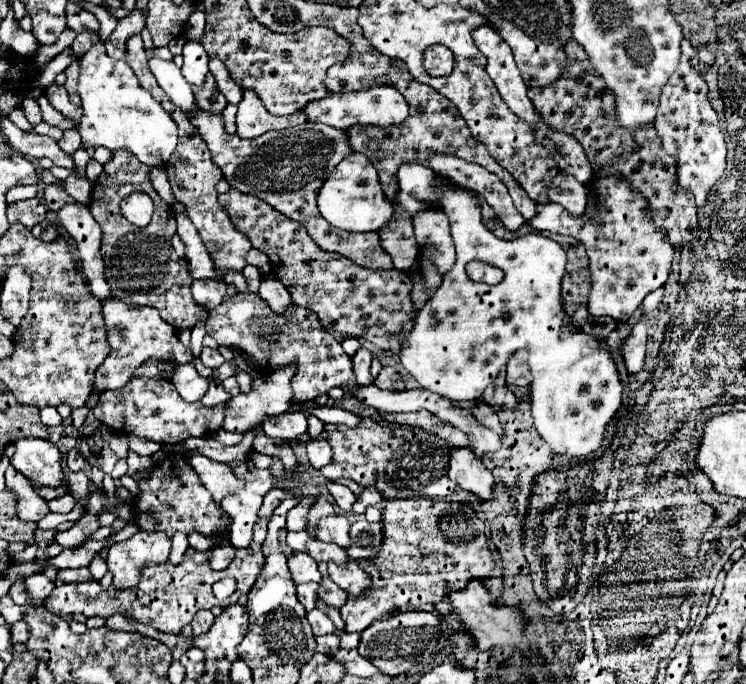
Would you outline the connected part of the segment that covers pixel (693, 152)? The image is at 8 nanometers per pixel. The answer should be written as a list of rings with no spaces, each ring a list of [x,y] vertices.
[[[688,39],[682,41],[680,67],[662,91],[654,127],[662,139],[664,151],[676,159],[676,185],[694,195],[698,209],[706,207],[712,187],[726,171],[726,143],[720,131],[718,113],[708,101],[708,85],[700,73],[698,53]]]

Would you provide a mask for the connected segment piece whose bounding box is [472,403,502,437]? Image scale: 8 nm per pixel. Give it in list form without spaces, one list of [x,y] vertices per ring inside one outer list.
[[[478,403],[478,405],[472,409],[472,415],[474,415],[474,419],[476,419],[478,423],[482,423],[484,427],[496,431],[496,433],[502,437],[502,425],[500,425],[500,421],[498,421],[498,417],[496,417],[496,411],[490,409],[490,407],[486,407],[486,403]]]

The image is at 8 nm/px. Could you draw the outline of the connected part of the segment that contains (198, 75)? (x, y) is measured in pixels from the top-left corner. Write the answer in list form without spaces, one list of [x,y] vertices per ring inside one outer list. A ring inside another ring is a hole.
[[[188,41],[182,51],[184,65],[182,65],[182,75],[192,87],[202,87],[206,73],[208,73],[208,55],[204,47],[198,45],[198,41]]]

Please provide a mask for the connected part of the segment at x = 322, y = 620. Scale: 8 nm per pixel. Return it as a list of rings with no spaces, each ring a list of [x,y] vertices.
[[[314,609],[306,615],[308,623],[312,625],[312,633],[318,637],[318,635],[326,635],[326,633],[334,633],[336,627],[334,623],[330,621],[330,617],[322,611],[322,609]]]

